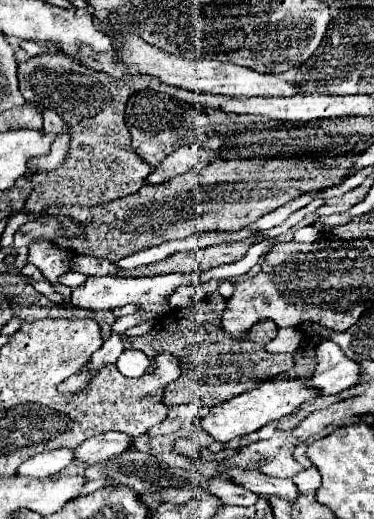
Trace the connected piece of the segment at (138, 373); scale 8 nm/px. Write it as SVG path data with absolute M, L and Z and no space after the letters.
M126 349L116 361L116 367L126 377L142 377L146 373L148 365L150 365L150 359L136 349Z

